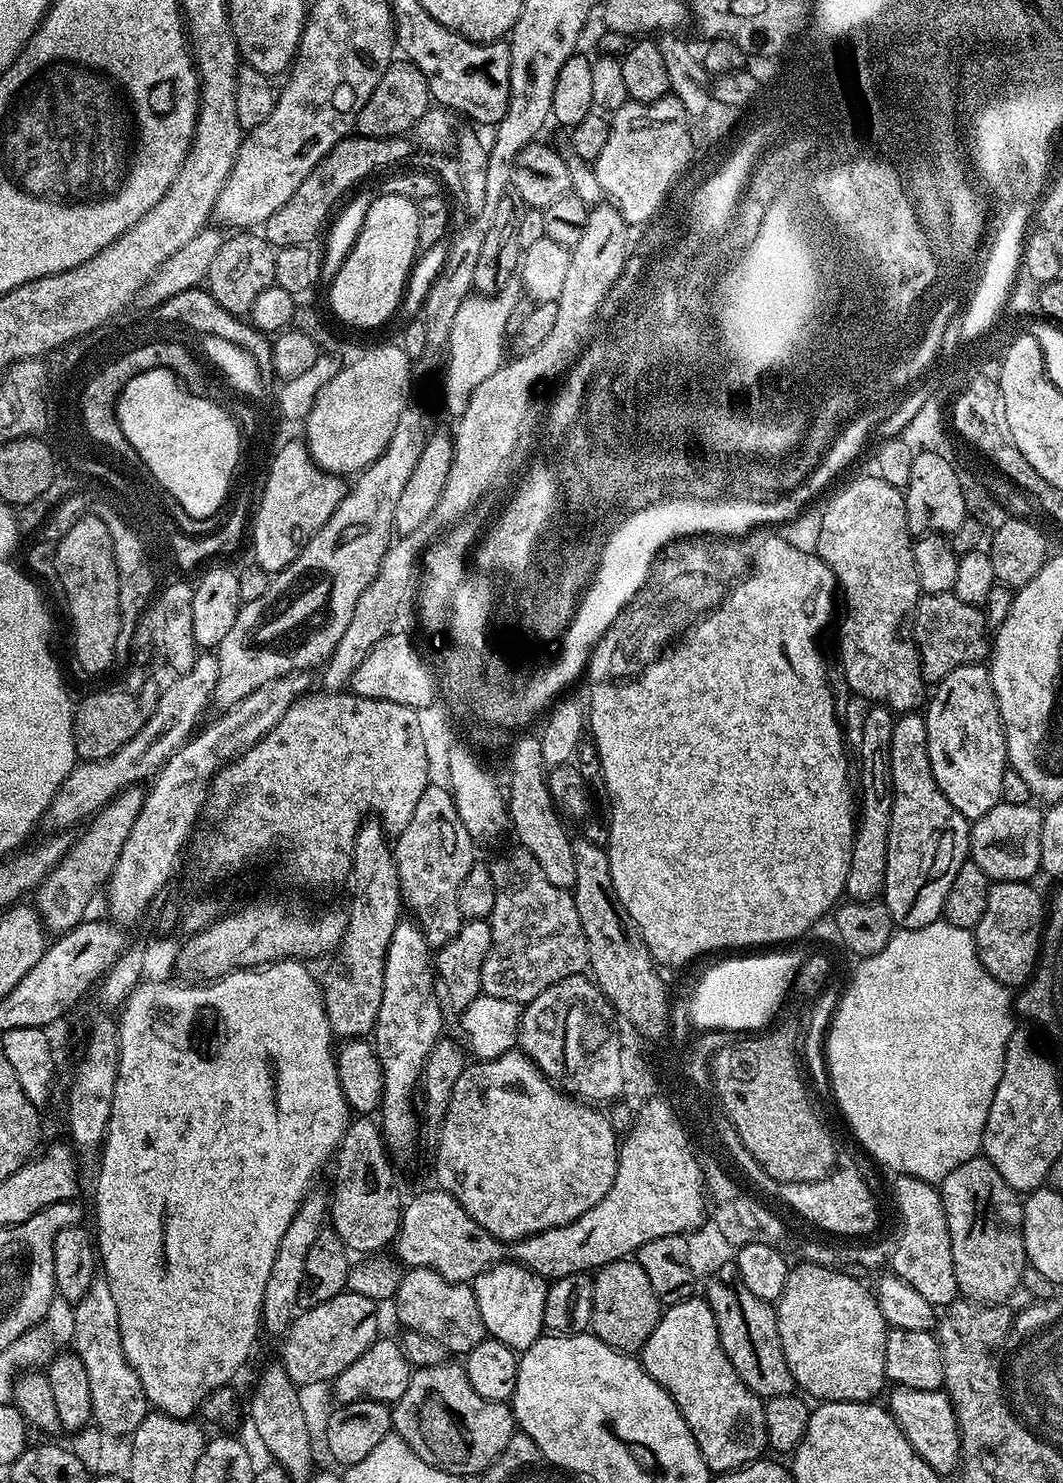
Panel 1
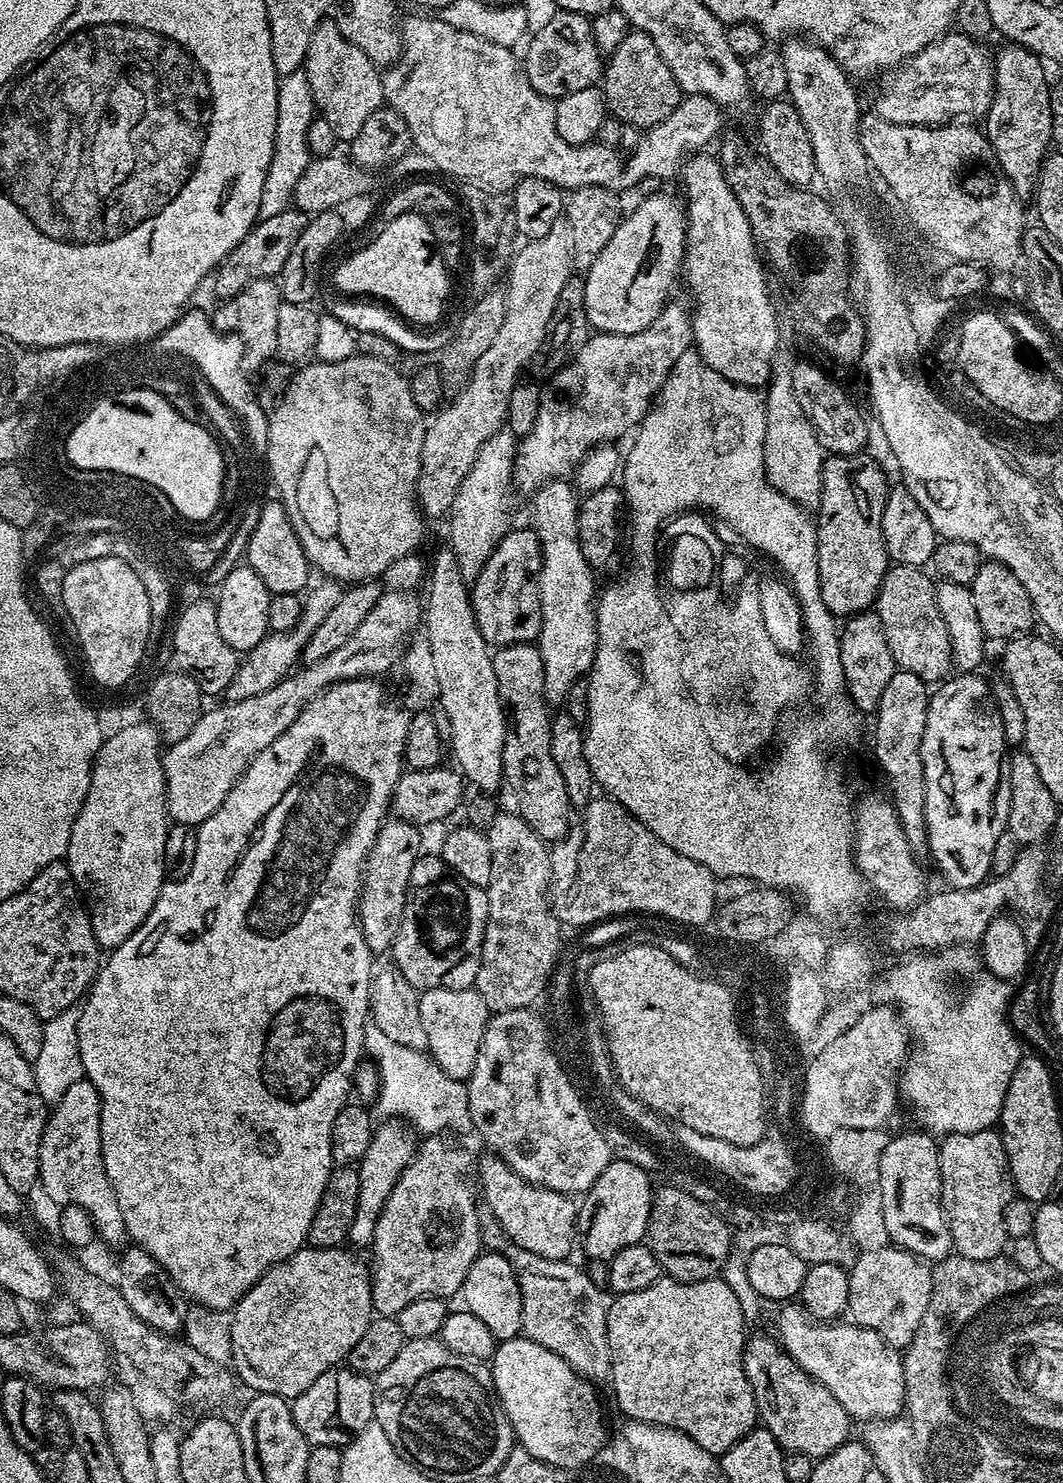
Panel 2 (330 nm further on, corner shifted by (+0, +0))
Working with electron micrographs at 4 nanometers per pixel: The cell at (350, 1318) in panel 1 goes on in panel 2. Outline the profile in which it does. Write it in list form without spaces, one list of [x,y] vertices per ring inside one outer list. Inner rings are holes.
[[[432,1134],[427,1137],[428,1140],[419,1145],[416,1150],[416,1159],[410,1162],[410,1166],[406,1166],[406,1170],[402,1174],[402,1178],[398,1178],[398,1182],[394,1186],[394,1190],[390,1194],[390,1198],[386,1202],[386,1206],[382,1210],[382,1214],[378,1218],[378,1226],[374,1230],[374,1238],[370,1245],[372,1256],[376,1259],[376,1265],[371,1265],[370,1271],[372,1274],[372,1311],[380,1318],[394,1318],[401,1310],[410,1306],[410,1302],[414,1302],[423,1296],[438,1296],[441,1298],[449,1298],[461,1291],[464,1287],[464,1279],[470,1270],[470,1266],[474,1266],[474,1262],[482,1254],[481,1243],[481,1225],[480,1215],[481,1209],[476,1209],[476,1200],[478,1204],[478,1188],[474,1183],[473,1177],[478,1172],[478,1160],[474,1155],[471,1156],[464,1148],[459,1148],[456,1144],[451,1144],[450,1141],[444,1140],[448,1138],[441,1138],[439,1135]]]

